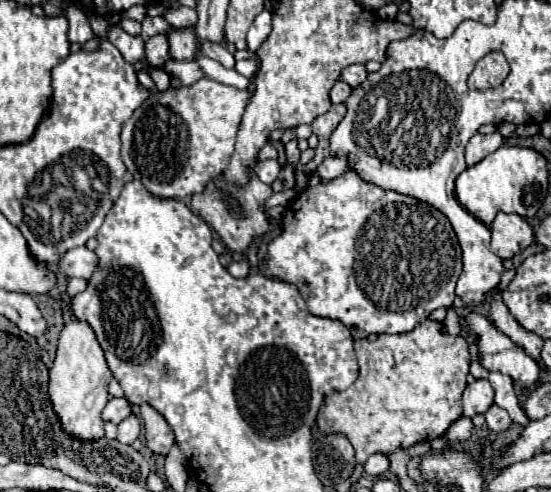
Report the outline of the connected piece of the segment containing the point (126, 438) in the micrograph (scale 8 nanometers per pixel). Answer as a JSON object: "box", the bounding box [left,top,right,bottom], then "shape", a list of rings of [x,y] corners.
{"box":[118,414,142,444],"shape":[[[130,414],[126,420],[118,424],[118,440],[122,444],[132,444],[140,436],[140,430],[142,430],[140,420],[134,414]]]}

